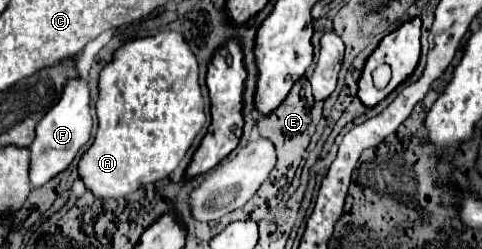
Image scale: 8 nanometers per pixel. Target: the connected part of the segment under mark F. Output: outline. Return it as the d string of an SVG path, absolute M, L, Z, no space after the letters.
M84 78L68 80L60 102L52 110L48 110L46 116L36 124L36 138L30 144L30 184L32 188L44 186L54 176L64 172L72 164L80 148L90 140L92 116L88 108L90 108L88 82Z

